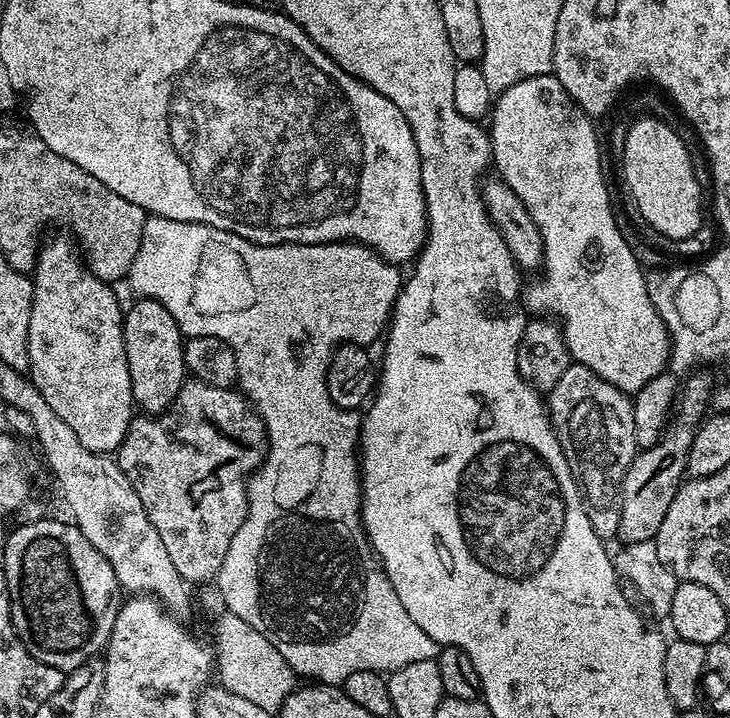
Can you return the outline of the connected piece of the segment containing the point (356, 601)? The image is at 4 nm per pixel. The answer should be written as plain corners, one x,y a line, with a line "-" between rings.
149,215
144,221
138,254
126,277
127,283
132,283
133,290
137,292
135,294
137,297
161,303
173,315
185,337
222,338
222,342
229,344
238,358
240,375
238,388
264,423
267,448
260,467
250,477
248,513
230,542
230,550
226,550
226,558
222,562
214,584
215,587
220,587
220,596
224,599
223,607
229,612
238,614
242,622
250,622
250,626
254,626
254,630
258,630
258,634
262,634
262,638
266,638
266,642
270,642
270,646
274,646
274,650
278,650
278,654
286,658
286,662
297,677
321,684
343,685
344,679
355,672
389,674
409,665
410,662
436,660
442,649
441,645
424,633
422,626
418,626
418,622
414,622
414,618
410,618
410,614
406,614
406,606
398,602
398,594
392,583
388,581
388,575
384,573
376,553
372,550
372,544
364,532
364,523
360,520
358,445
362,416
356,410
340,409
331,401
330,394
327,393
327,366
337,347
346,343
368,346
379,332
381,335
382,326
389,323
392,305
396,303
396,296
400,293
402,283
400,271
397,265
388,263
371,248
355,242
255,244
218,226

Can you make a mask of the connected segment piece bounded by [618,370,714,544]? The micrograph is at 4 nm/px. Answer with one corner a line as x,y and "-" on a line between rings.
696,370
685,375
682,387
678,392
678,411
674,419
664,429
664,434
654,446
637,451
628,467
624,486
620,490
620,521
618,536
624,544
655,540
658,526
662,526
662,518
666,518
666,510
670,510
670,502
674,502
676,489
680,487
688,470
690,442
694,442
694,434
705,419
704,407
709,407
713,399
714,383
708,370

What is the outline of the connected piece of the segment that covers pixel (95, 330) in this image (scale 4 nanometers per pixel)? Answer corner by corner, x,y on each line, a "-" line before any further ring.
68,240
47,241
36,258
26,372
42,398
50,402
50,410
74,430
86,450
112,454
134,418
124,345
125,313
112,293
113,285
92,275
77,245

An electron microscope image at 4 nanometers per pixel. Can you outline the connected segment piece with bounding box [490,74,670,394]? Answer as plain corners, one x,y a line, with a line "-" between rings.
555,74
546,76
535,76
526,78
522,82
514,82
505,92
499,93
495,97
490,113
490,135
492,137
492,164
497,168
499,179
508,184
510,190
522,200
529,211
530,218
537,224
538,231
541,232
541,242
544,244
544,256
542,271
544,277
536,280
532,285
527,285
522,296
522,303
529,313
543,314
548,318
560,316
559,323
562,325
564,341
570,350
573,361
578,364
585,364
594,374
598,374
606,382
610,382
618,390
625,394
635,394
650,382
658,373
665,371
670,364
670,337
668,327
662,322
658,310
654,310
654,302
650,302
648,293
648,277
645,269
640,269
640,264
636,261
636,256
632,253
632,248
628,245
626,237
620,233
620,228
616,225
616,216
612,213
612,200
608,197
608,184
604,181
604,172
600,169
600,144
596,141
596,132
592,129
593,121
583,112
580,105
572,99
572,95
564,89
564,83

